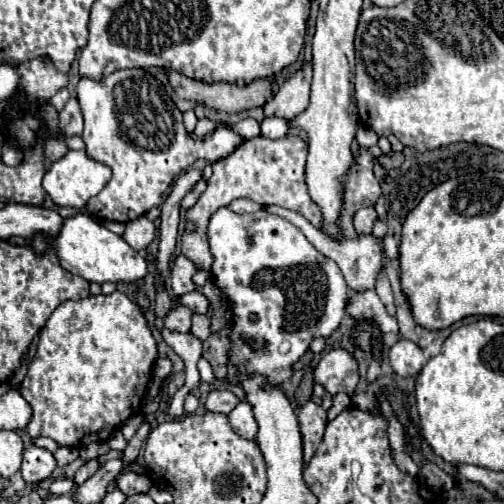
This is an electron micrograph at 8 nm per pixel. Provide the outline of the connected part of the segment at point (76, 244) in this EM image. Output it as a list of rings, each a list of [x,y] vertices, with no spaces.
[[[76,213],[76,215],[64,217],[62,229],[56,237],[34,233],[28,239],[28,247],[32,247],[36,255],[44,255],[48,249],[52,249],[58,255],[58,263],[66,271],[94,283],[106,283],[106,281],[138,283],[146,275],[146,265],[148,265],[136,251],[132,251],[132,247],[120,235],[114,235],[112,231],[108,231],[88,213]]]

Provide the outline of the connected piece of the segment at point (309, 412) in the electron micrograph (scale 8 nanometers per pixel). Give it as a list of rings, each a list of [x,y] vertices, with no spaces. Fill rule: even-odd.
[[[308,401],[298,413],[298,425],[302,433],[302,445],[304,445],[304,463],[308,463],[322,441],[324,427],[326,427],[326,411],[322,409],[320,403]]]

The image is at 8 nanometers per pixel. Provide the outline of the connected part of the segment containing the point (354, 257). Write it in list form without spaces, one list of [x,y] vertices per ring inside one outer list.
[[[268,207],[268,211],[274,213],[274,215],[284,217],[284,219],[290,221],[290,223],[294,223],[294,225],[306,235],[306,239],[308,239],[324,257],[332,259],[332,261],[340,267],[340,271],[342,271],[342,275],[344,275],[344,281],[346,281],[346,285],[348,285],[352,291],[360,293],[360,291],[366,291],[366,289],[374,289],[376,277],[378,277],[378,273],[380,273],[380,269],[382,269],[382,245],[380,245],[380,241],[378,241],[372,233],[368,233],[368,235],[366,235],[366,233],[358,233],[354,239],[346,239],[346,241],[336,243],[334,239],[328,239],[320,229],[316,229],[308,219],[304,219],[304,217],[302,217],[300,213],[296,213],[296,211],[282,209],[282,207]]]

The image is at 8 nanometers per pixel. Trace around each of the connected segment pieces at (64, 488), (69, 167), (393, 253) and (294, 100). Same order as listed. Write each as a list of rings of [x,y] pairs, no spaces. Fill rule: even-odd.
[[[60,479],[60,480],[55,480],[51,483],[49,487],[49,493],[54,495],[54,496],[60,496],[64,495],[73,488],[75,485],[73,480],[70,479]]]
[[[66,151],[60,159],[50,163],[50,167],[44,173],[42,187],[48,193],[48,197],[60,207],[84,207],[90,197],[98,195],[104,189],[110,177],[112,177],[110,167],[104,167],[102,163],[88,159],[84,151]]]
[[[386,235],[383,238],[383,248],[384,248],[385,256],[388,259],[390,260],[398,259],[399,257],[398,247],[399,245],[393,236]]]
[[[304,65],[290,79],[286,79],[274,97],[264,105],[266,117],[282,117],[286,121],[294,119],[308,107],[310,99],[310,81],[312,81],[312,65]]]

